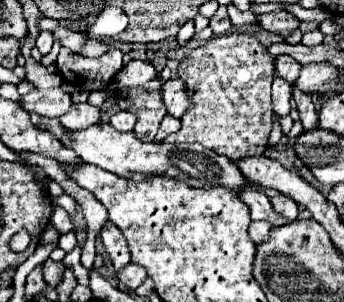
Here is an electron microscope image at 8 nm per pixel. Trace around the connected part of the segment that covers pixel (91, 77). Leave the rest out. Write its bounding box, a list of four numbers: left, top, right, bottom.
[57,48,123,92]

